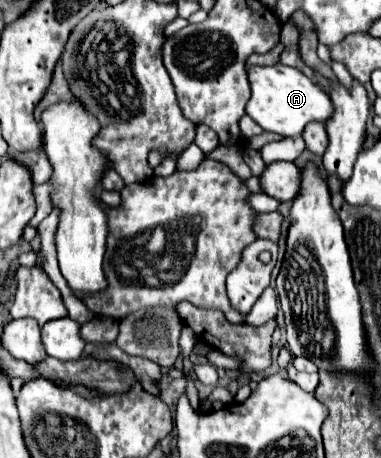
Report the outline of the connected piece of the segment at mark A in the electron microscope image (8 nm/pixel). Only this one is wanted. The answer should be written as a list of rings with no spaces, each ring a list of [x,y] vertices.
[[[274,64],[274,66],[256,66],[248,70],[248,80],[252,96],[246,104],[246,114],[260,124],[266,132],[276,132],[280,136],[300,136],[310,122],[326,124],[334,112],[330,96],[318,88],[308,76],[298,68]]]

